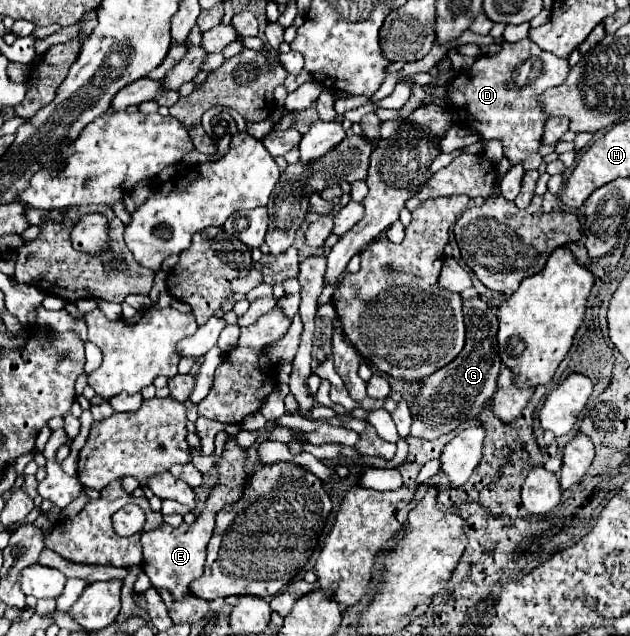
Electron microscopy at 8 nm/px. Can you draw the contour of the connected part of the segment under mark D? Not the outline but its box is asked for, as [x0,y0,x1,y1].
[447,39,569,169]

